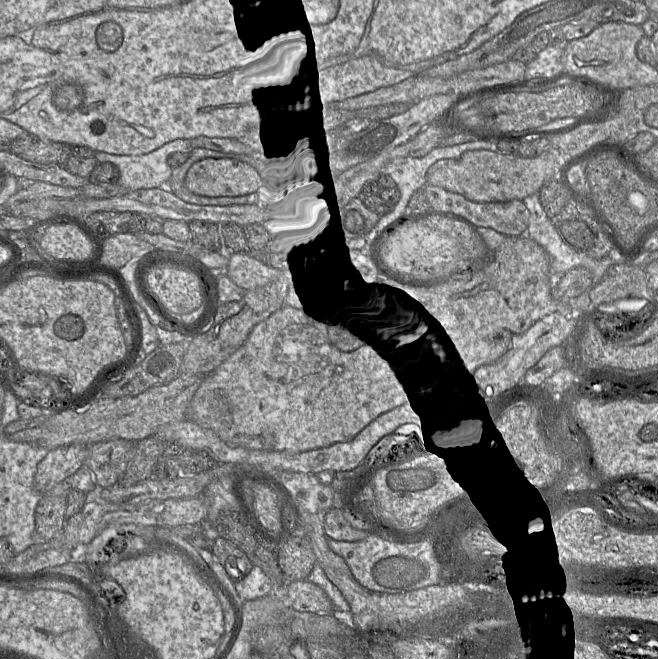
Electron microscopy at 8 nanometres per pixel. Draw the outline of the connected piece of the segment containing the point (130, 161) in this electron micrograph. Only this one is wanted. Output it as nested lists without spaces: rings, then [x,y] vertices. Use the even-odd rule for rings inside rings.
[[[176,139],[144,155],[120,155],[108,152],[96,152],[99,163],[110,162],[120,170],[117,183],[128,192],[167,186],[173,168],[169,164],[170,156],[191,147],[193,139]]]

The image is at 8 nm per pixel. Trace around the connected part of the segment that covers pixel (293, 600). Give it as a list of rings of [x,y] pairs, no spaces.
[[[294,580],[288,586],[287,605],[301,612],[332,614],[334,607],[324,590],[306,580]]]

